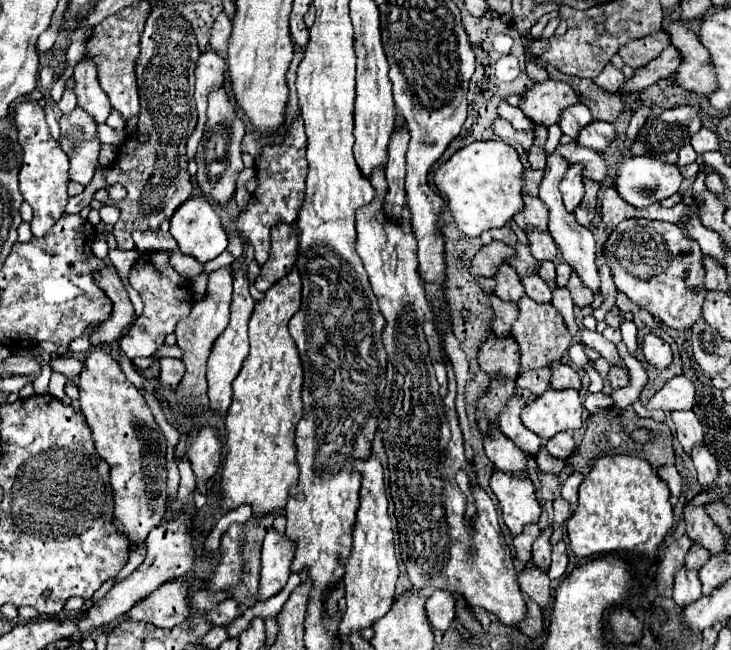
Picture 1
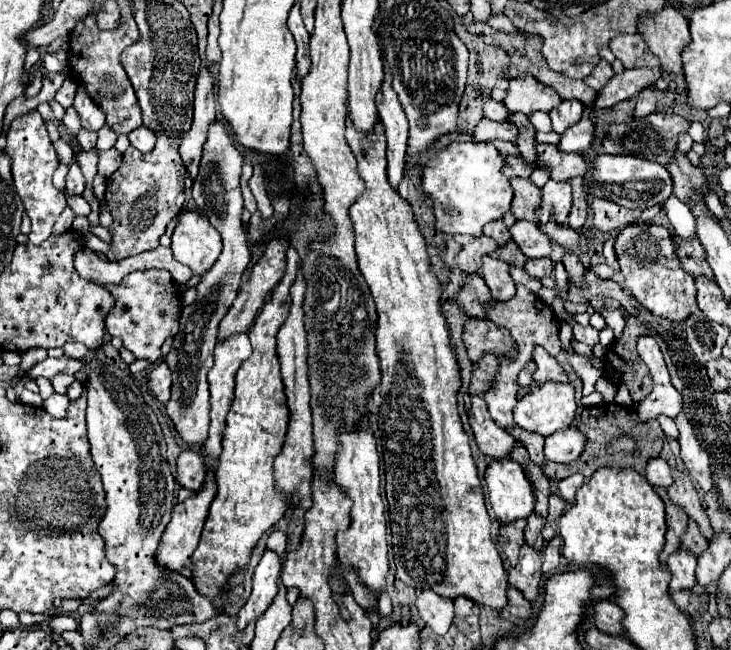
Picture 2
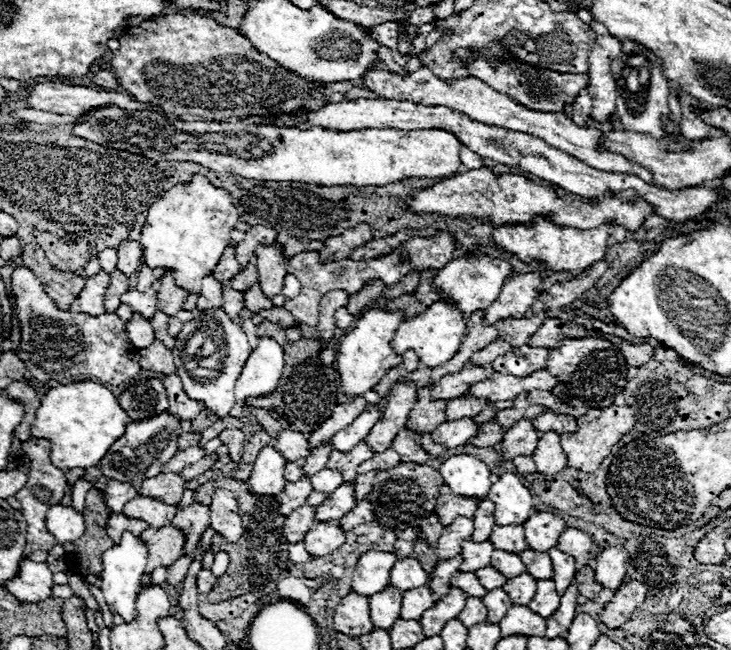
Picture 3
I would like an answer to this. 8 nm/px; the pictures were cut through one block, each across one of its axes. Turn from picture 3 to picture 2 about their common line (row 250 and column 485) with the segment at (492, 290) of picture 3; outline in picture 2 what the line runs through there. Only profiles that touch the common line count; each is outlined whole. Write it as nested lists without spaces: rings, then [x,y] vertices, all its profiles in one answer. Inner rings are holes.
[[[512,458],[492,460],[486,468],[488,500],[500,524],[526,518],[534,512],[534,492],[518,462]]]

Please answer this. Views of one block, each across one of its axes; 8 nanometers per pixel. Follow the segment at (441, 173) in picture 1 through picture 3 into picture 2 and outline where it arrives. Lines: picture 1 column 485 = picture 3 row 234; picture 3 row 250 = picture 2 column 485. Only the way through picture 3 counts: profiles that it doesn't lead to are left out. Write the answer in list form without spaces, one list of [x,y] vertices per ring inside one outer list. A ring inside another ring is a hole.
[[[452,142],[422,166],[422,194],[434,204],[434,228],[446,234],[482,236],[482,226],[510,210],[512,188],[502,174],[504,158],[492,142]]]

